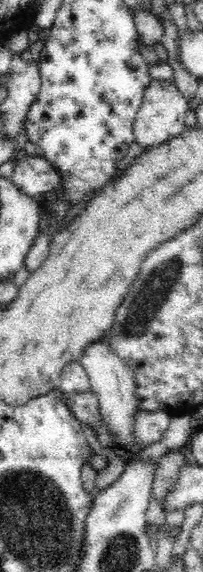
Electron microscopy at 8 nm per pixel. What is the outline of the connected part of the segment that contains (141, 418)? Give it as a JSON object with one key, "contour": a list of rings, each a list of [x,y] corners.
{"contour":[[[138,409],[133,424],[134,441],[143,448],[157,443],[163,437],[163,433],[167,431],[169,423],[170,413],[166,411],[147,412]]]}

